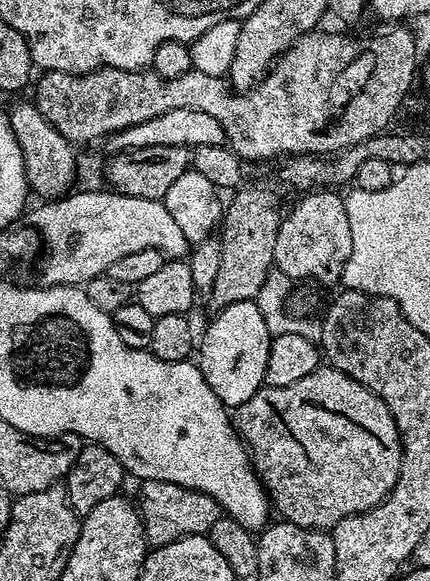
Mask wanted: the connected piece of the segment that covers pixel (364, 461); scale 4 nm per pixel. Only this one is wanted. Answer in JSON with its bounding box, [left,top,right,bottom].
[234,365,404,529]

